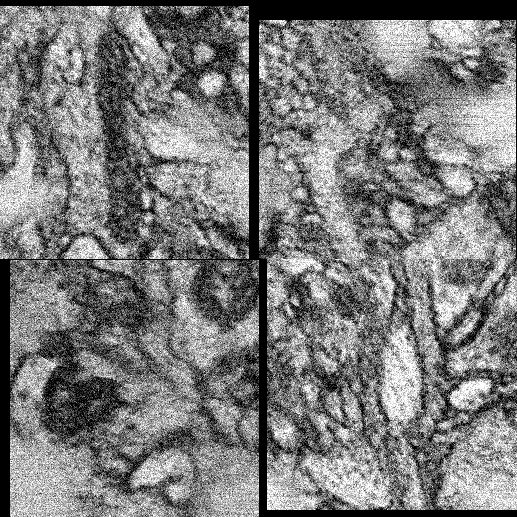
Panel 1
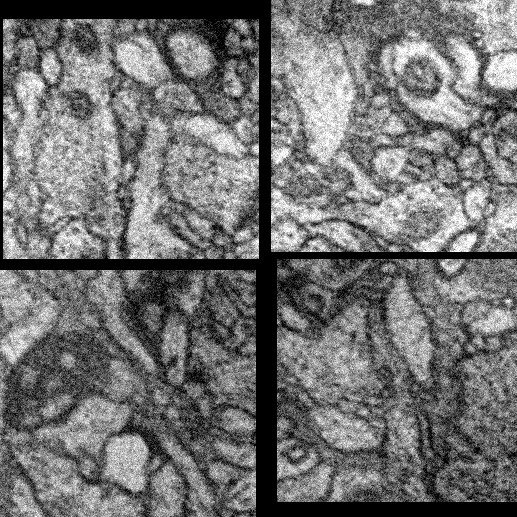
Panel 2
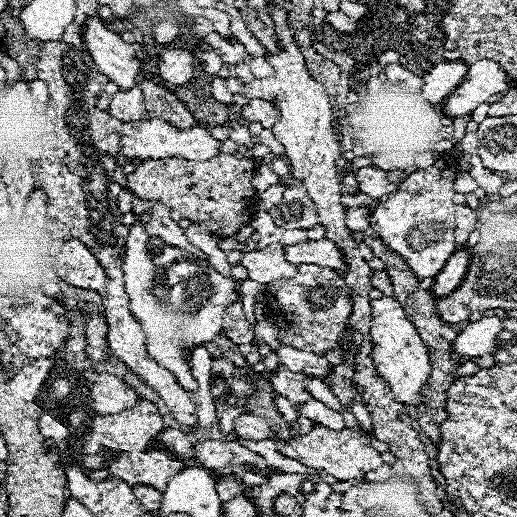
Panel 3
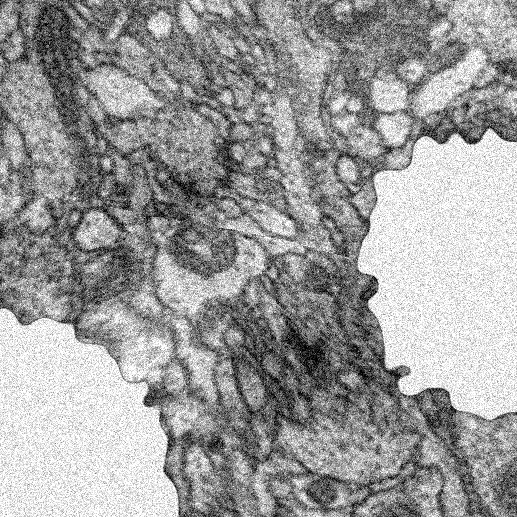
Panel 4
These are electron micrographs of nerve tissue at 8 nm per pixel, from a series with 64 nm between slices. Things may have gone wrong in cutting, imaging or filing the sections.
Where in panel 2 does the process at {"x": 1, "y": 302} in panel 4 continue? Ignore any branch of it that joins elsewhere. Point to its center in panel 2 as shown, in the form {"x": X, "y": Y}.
{"x": 17, "y": 295}

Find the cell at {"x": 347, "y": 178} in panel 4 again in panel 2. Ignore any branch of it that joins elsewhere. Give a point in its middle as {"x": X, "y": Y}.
{"x": 388, "y": 163}

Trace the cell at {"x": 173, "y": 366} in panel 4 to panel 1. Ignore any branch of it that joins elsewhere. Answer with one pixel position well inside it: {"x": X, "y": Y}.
{"x": 201, "y": 430}

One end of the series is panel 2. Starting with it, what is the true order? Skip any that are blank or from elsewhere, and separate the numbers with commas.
2, 3, 1, 4

